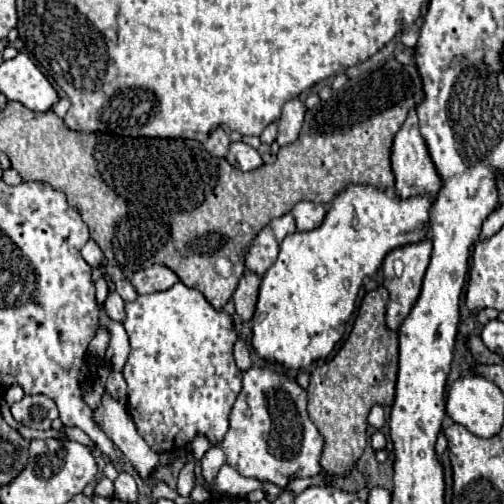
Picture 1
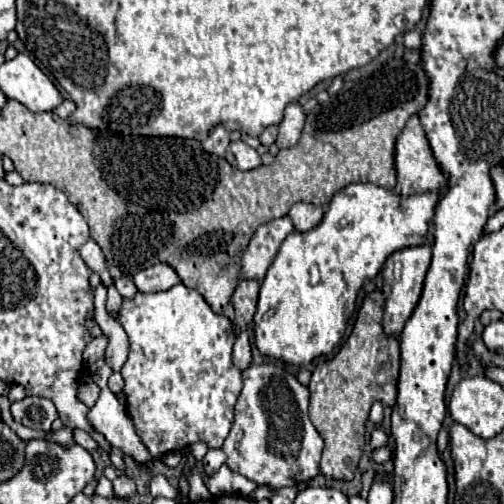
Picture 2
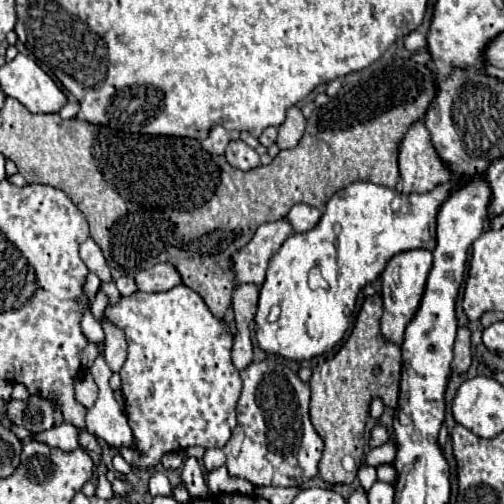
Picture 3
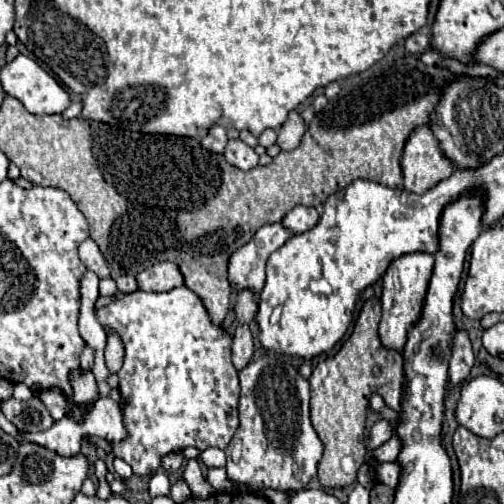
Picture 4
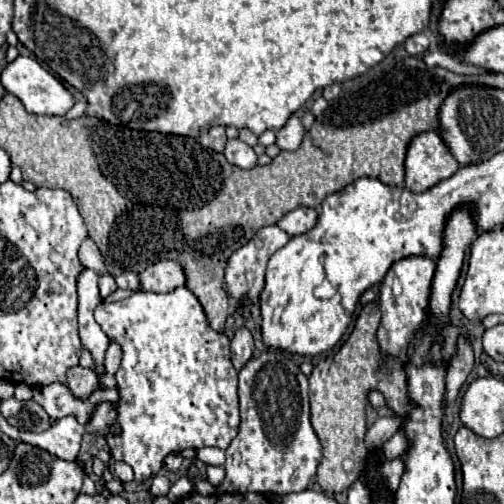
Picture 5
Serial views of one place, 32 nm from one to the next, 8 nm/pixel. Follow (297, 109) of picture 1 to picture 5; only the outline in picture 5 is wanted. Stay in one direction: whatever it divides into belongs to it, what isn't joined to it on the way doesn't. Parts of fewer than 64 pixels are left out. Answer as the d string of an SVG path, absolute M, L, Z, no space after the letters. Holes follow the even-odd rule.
M292 116L284 128L276 132L276 146L280 150L296 150L304 138L304 128L300 124L298 116Z

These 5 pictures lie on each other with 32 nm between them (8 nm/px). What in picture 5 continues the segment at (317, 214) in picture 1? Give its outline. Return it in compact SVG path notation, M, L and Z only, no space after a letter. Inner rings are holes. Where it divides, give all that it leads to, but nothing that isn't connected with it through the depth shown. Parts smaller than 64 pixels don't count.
M300 206L300 208L284 214L278 220L278 228L284 230L288 236L300 236L300 234L308 232L314 226L314 222L316 222L316 210Z

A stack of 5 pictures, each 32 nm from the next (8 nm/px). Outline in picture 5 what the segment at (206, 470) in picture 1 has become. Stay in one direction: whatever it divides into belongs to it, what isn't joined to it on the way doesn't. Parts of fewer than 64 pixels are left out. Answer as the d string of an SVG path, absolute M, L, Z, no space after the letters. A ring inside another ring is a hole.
M200 448L196 450L196 458L202 460L204 464L214 464L214 466L222 466L226 460L226 452L220 448Z

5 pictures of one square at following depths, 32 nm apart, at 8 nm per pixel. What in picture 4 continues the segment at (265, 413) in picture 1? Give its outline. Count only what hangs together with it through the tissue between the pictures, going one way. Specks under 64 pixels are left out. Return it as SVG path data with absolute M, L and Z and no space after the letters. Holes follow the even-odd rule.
M266 352L258 360L248 362L244 370L240 370L240 426L236 436L226 446L226 468L228 480L238 486L248 486L250 492L262 490L282 490L282 492L300 492L306 484L316 476L316 466L322 458L322 442L310 424L310 386L308 380L298 372L292 364L292 358L286 354Z

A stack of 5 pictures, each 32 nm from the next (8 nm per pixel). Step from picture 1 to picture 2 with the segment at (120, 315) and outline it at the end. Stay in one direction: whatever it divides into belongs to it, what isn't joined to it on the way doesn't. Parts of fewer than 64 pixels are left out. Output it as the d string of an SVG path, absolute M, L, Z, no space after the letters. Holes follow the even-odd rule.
M114 284L106 286L106 290L108 290L108 304L106 304L106 310L114 316L116 308L120 308L120 300L122 300L122 296L120 296L120 292L116 290L116 286L114 286Z

